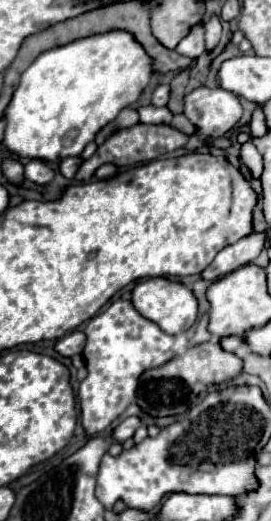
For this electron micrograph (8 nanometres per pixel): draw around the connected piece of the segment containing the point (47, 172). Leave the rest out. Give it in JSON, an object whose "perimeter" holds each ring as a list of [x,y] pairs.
{"perimeter":[[[31,159],[25,163],[25,177],[37,185],[47,185],[53,179],[53,175],[53,169],[39,159]]]}

